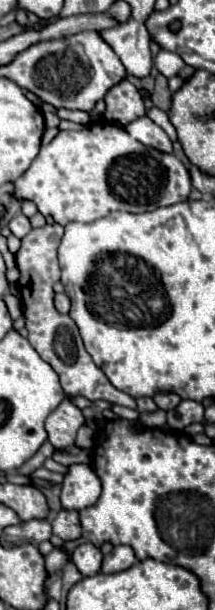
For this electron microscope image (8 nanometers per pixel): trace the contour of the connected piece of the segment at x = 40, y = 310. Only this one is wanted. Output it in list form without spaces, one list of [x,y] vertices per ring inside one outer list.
[[[46,224],[44,228],[32,228],[30,234],[22,238],[22,246],[16,254],[16,264],[20,268],[18,290],[26,304],[26,330],[32,348],[40,354],[44,362],[48,362],[54,372],[60,376],[60,384],[66,396],[84,396],[88,400],[106,400],[118,406],[136,408],[136,402],[126,392],[116,390],[104,372],[92,362],[90,354],[84,350],[82,338],[74,320],[66,314],[58,314],[54,310],[54,290],[52,284],[60,280],[60,266],[56,260],[56,250],[64,236],[64,228],[60,224]]]

